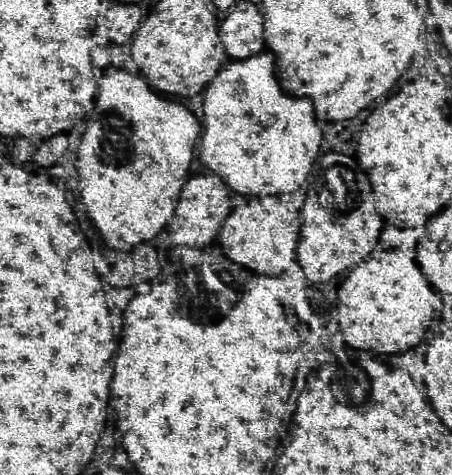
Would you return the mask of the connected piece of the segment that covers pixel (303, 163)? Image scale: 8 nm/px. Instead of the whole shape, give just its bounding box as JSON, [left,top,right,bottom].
[199,48,320,195]

